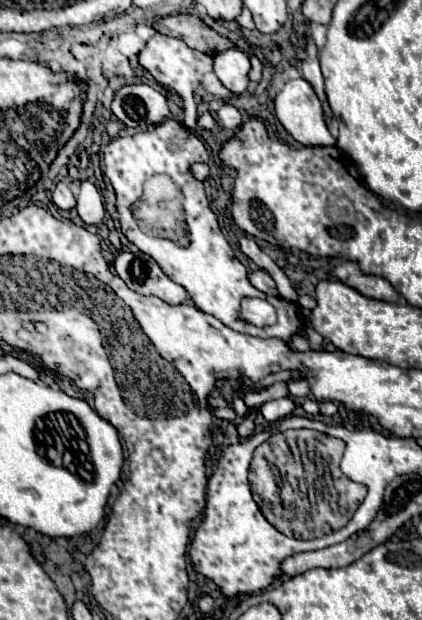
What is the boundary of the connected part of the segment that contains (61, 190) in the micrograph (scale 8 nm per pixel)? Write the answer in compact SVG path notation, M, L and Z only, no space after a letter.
M57 183L57 185L55 185L53 203L55 203L61 211L71 211L71 209L75 209L75 205L77 205L75 195L69 191L69 187L67 187L65 183Z

